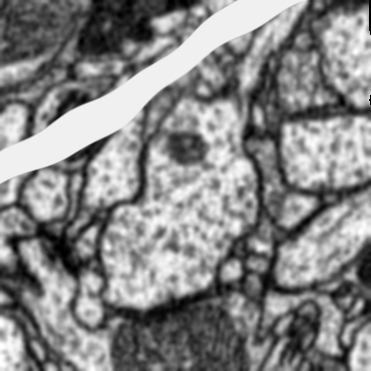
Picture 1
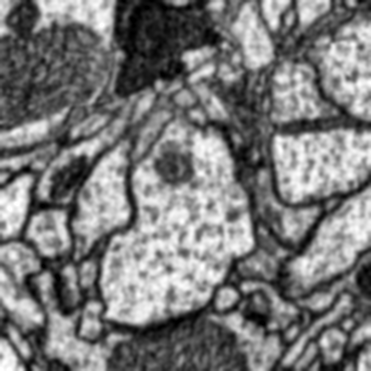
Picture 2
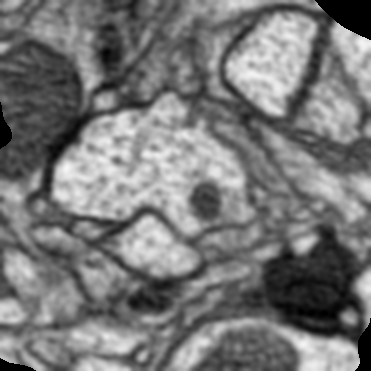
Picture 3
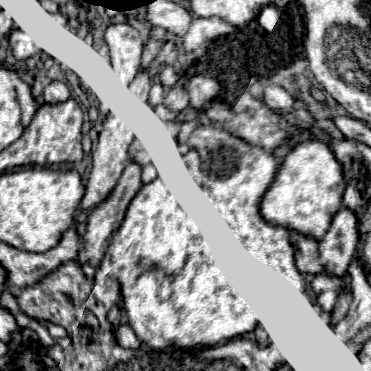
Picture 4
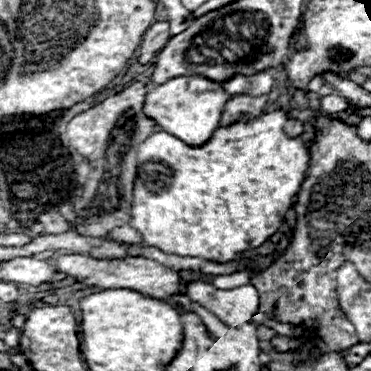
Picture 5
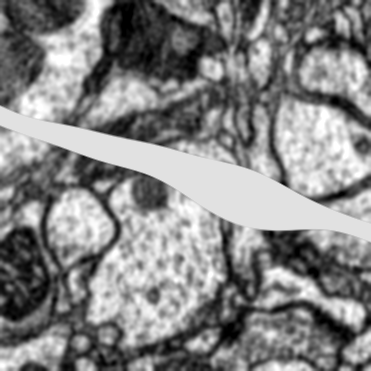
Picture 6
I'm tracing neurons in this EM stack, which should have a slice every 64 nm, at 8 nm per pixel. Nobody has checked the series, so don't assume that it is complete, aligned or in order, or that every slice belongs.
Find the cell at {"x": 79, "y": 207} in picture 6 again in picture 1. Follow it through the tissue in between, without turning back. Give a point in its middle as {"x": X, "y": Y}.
{"x": 113, "y": 174}

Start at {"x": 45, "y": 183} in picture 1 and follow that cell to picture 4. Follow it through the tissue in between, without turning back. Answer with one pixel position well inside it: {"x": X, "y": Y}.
{"x": 342, "y": 242}

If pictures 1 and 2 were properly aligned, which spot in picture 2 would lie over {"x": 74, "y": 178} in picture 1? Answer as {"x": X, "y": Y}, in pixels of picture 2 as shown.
{"x": 71, "y": 206}

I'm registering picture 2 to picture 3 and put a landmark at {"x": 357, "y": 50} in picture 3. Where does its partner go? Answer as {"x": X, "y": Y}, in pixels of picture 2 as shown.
{"x": 367, "y": 86}

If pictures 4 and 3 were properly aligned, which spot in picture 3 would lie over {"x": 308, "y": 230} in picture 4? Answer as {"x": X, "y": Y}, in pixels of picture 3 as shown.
{"x": 115, "y": 238}

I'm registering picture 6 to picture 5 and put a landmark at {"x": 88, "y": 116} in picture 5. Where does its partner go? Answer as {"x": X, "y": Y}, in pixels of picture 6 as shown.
{"x": 105, "y": 98}

